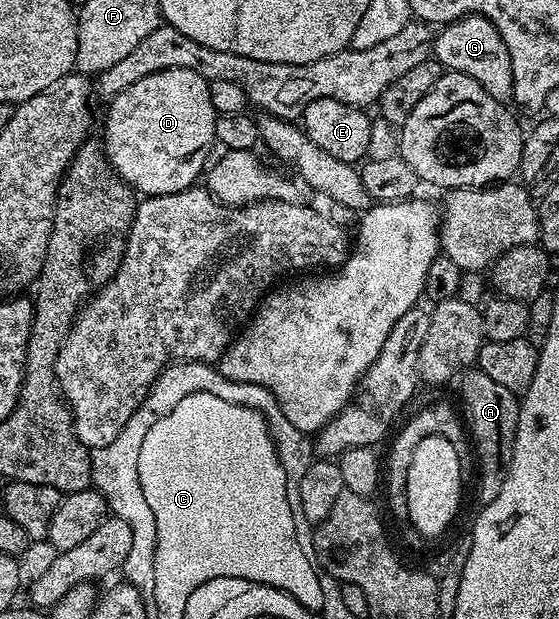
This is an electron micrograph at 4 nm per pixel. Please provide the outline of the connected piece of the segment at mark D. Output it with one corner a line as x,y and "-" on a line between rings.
172,68
171,70
161,70
152,76
144,76
144,80
136,80
136,84
132,84
132,88
124,88
124,92
120,92
120,96
109,99
106,110
106,131
100,135
101,141
104,143
106,151
106,159
112,164
115,172
122,177
135,191
142,196
153,196
155,194
175,194
181,190
188,190
195,185
203,177
204,171
207,169
208,161
206,157
210,154
210,149
215,149
214,133
216,132
216,115
212,108
212,96
210,95
210,83
206,79
200,77
196,72
185,70
184,68

